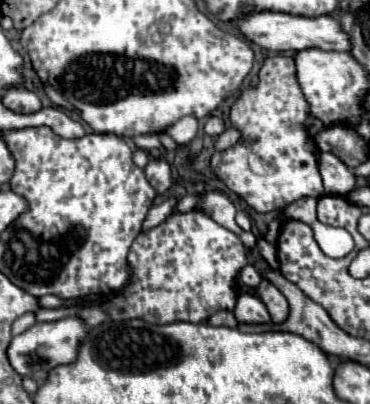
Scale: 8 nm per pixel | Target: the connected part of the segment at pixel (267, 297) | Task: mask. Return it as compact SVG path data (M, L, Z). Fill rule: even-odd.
M261 280L261 284L255 288L255 294L261 298L261 302L267 306L273 322L283 322L289 314L289 304L285 296L267 280Z

